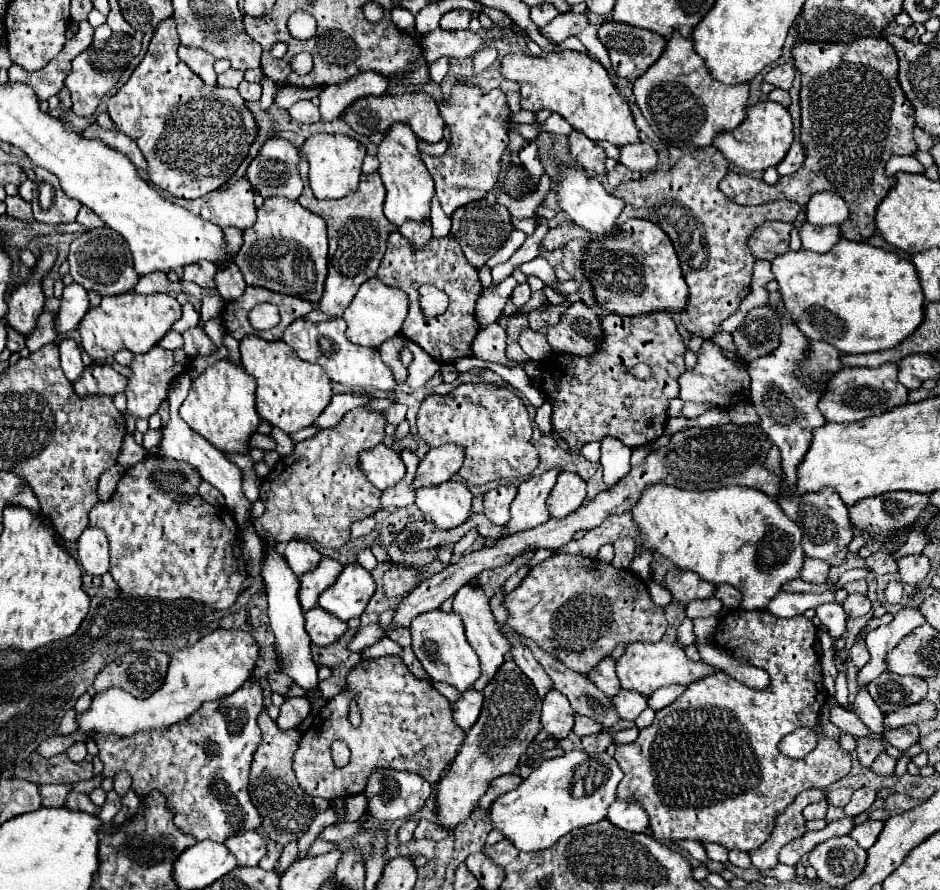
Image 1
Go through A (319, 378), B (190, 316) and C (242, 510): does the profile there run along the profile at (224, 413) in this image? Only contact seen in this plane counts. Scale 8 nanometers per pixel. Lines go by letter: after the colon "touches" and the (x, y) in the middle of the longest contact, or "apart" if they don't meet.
A: touches (255, 389)
B: apart
C: touches (193, 428)

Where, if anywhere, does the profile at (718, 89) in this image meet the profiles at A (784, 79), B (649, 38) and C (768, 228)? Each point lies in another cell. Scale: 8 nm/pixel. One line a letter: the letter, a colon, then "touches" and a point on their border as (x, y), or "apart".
A: apart
B: touches (653, 63)
C: apart

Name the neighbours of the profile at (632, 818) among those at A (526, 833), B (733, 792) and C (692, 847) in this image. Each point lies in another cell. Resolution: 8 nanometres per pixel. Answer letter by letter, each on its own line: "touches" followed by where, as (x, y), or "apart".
A: touches (609, 807)
B: touches (640, 803)
C: apart

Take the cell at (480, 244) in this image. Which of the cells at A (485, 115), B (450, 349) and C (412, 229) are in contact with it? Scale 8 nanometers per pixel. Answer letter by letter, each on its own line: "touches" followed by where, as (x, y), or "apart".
A: touches (466, 204)
B: touches (463, 252)
C: apart

